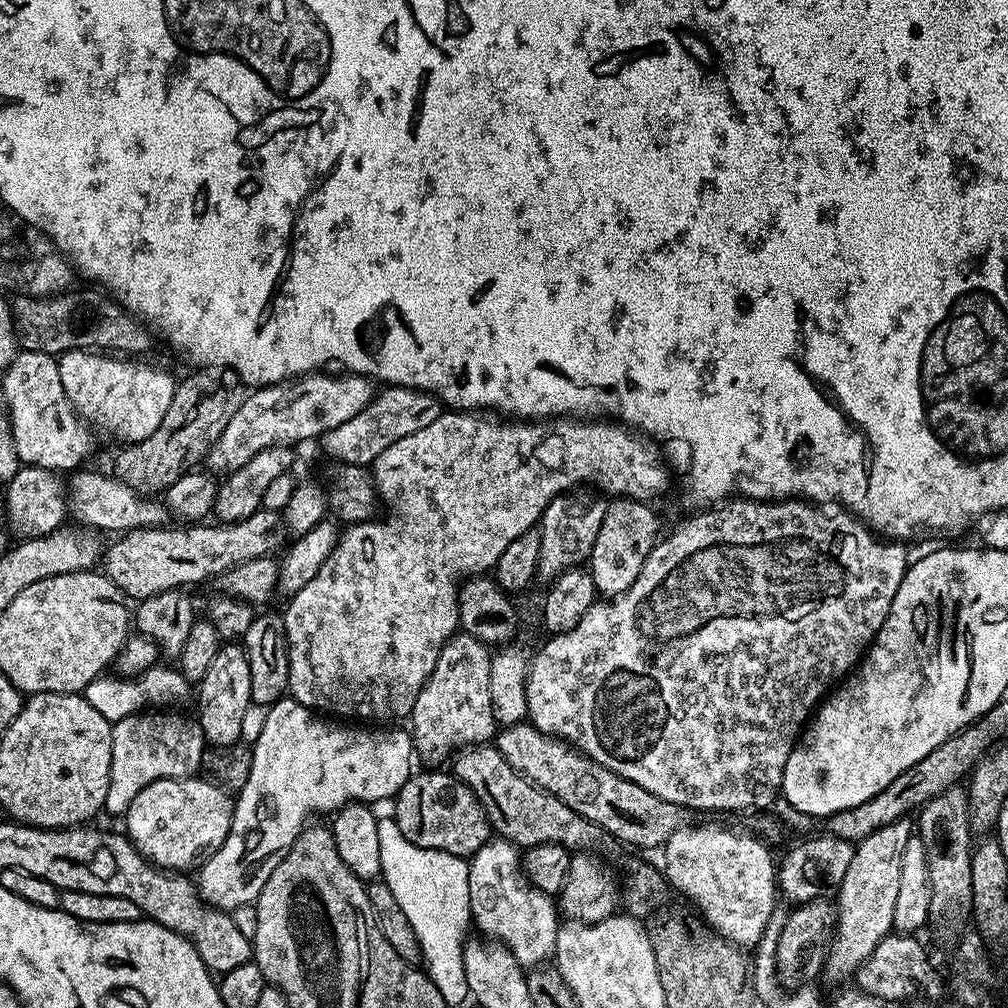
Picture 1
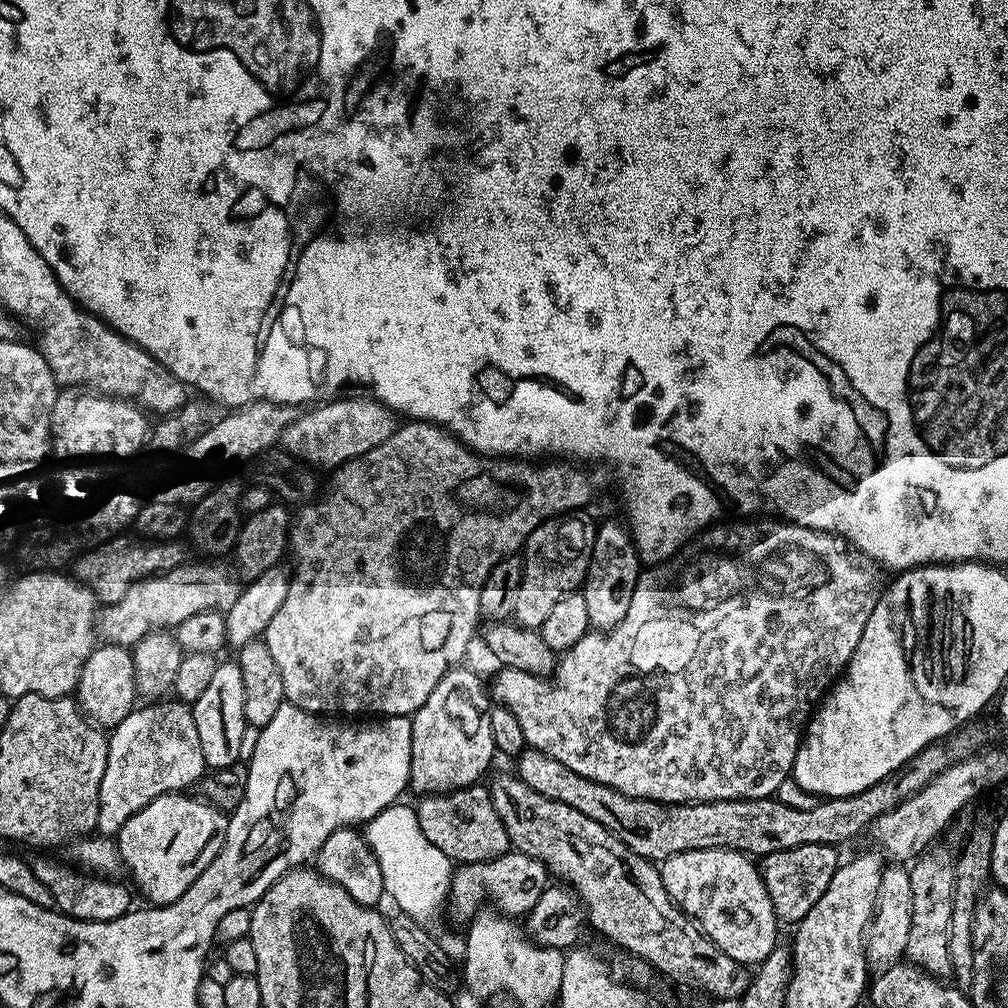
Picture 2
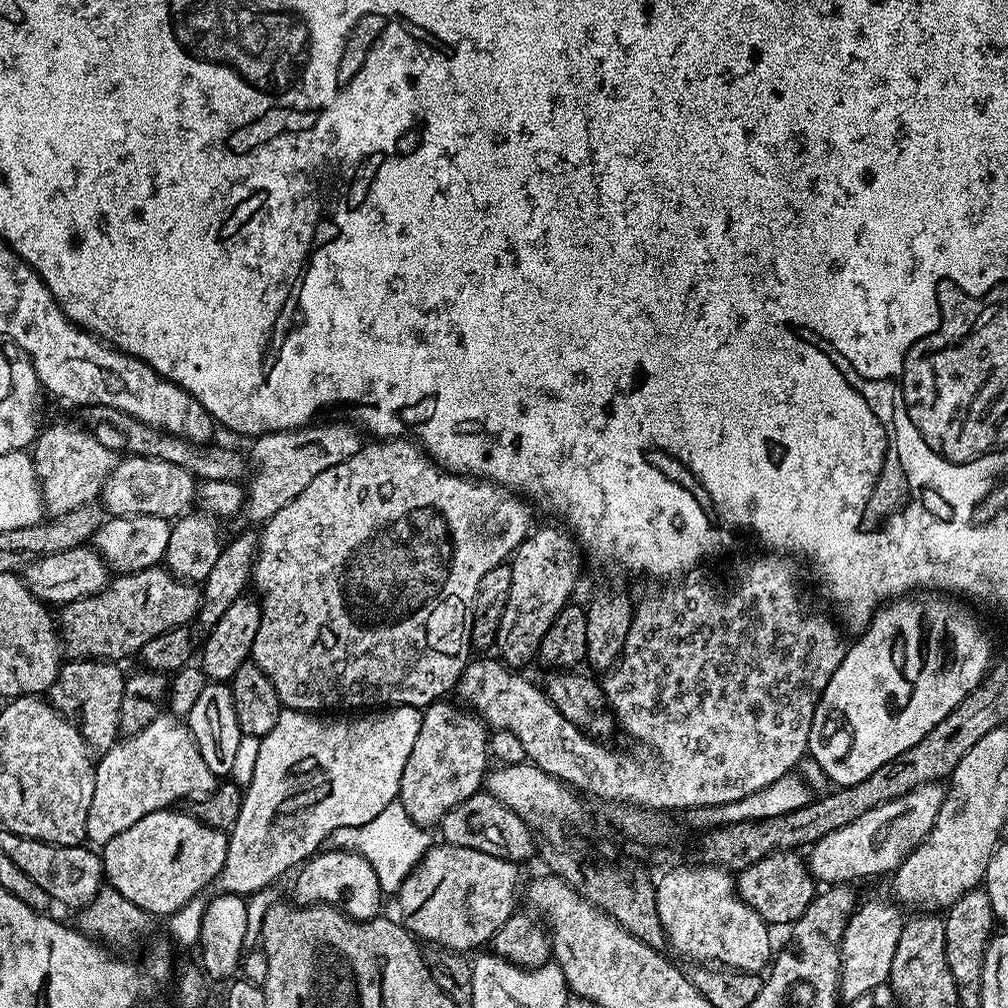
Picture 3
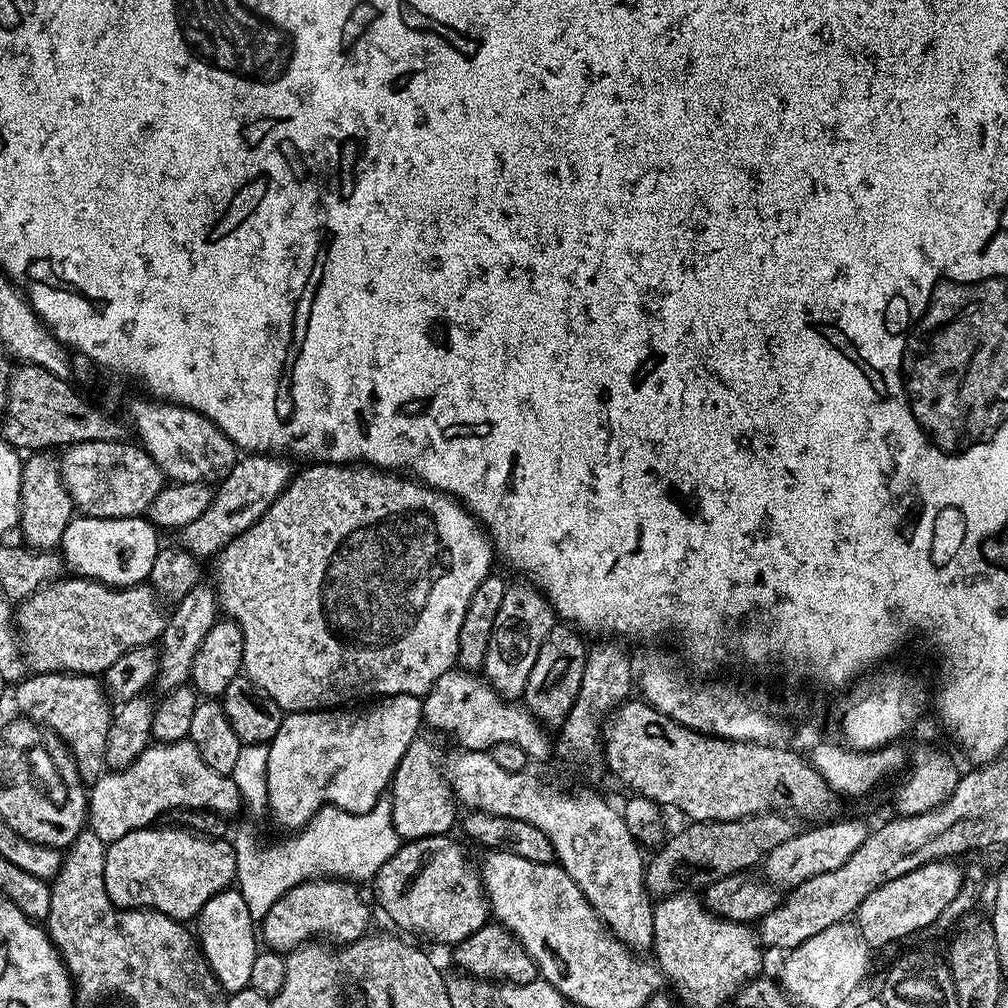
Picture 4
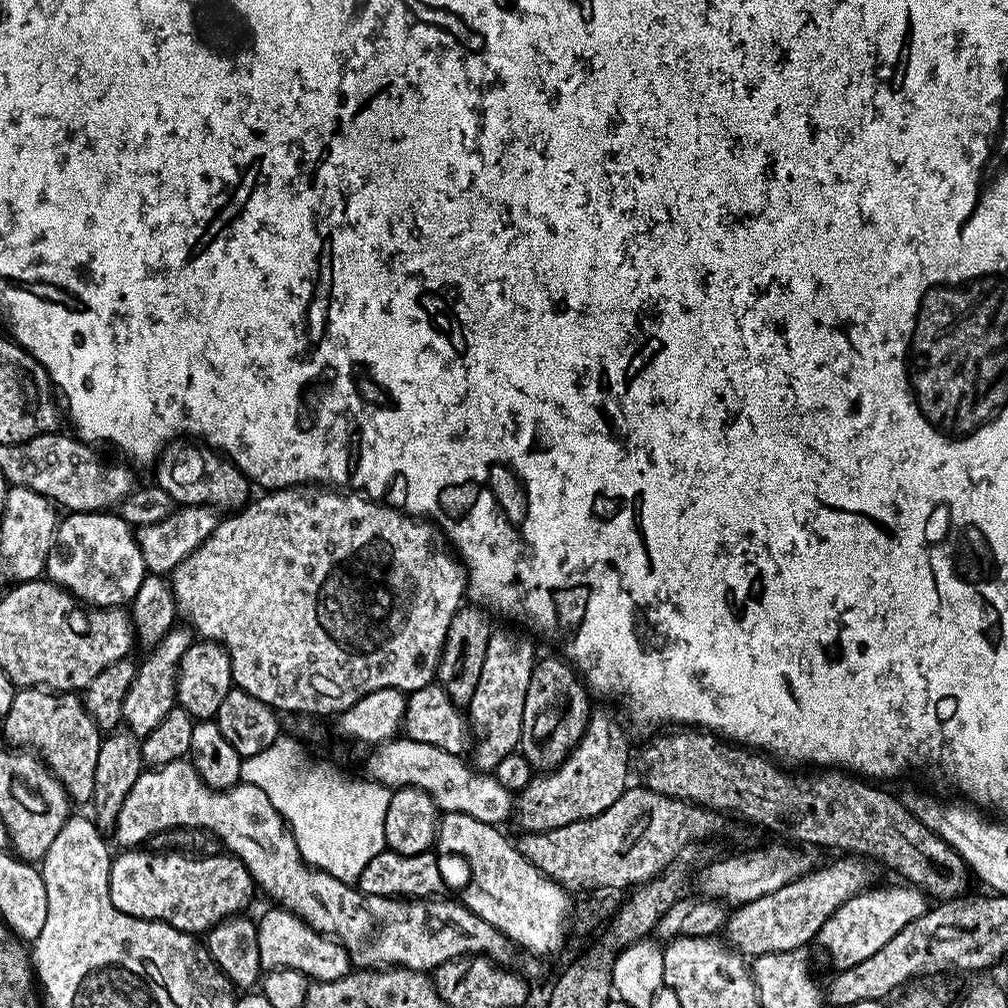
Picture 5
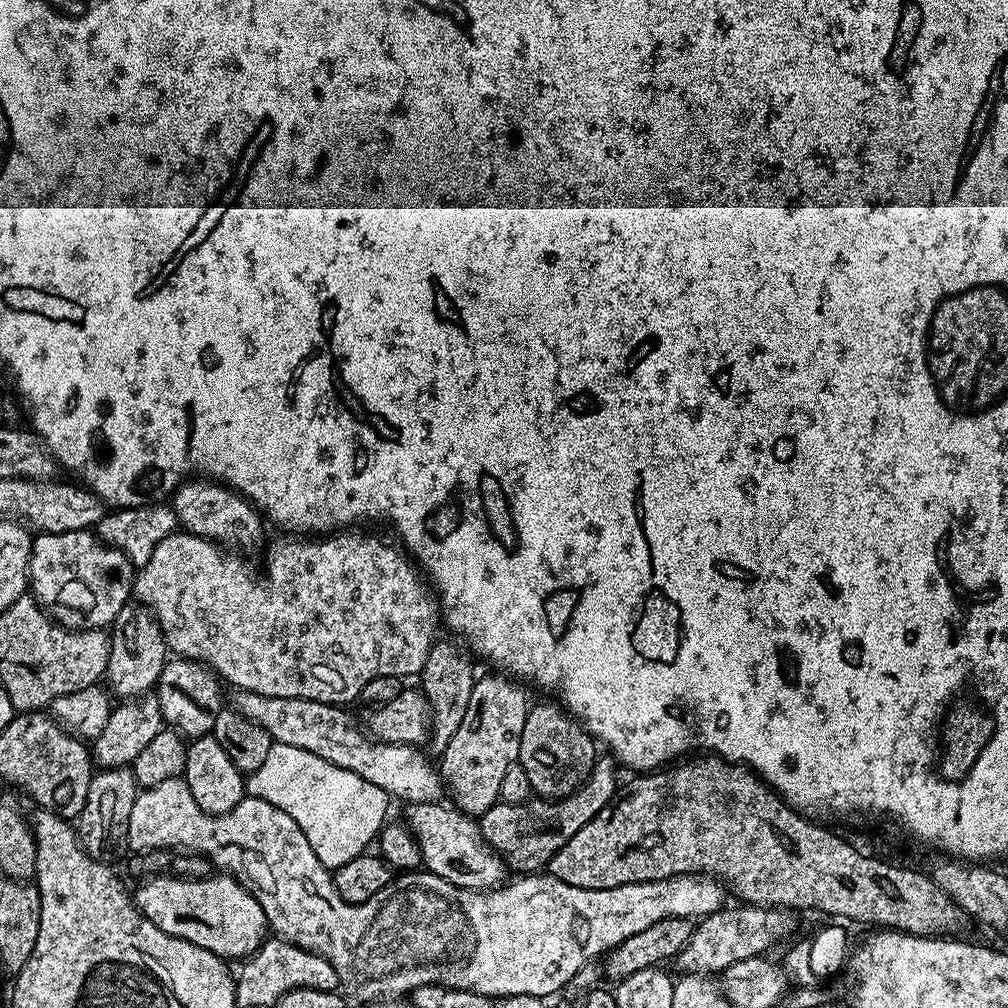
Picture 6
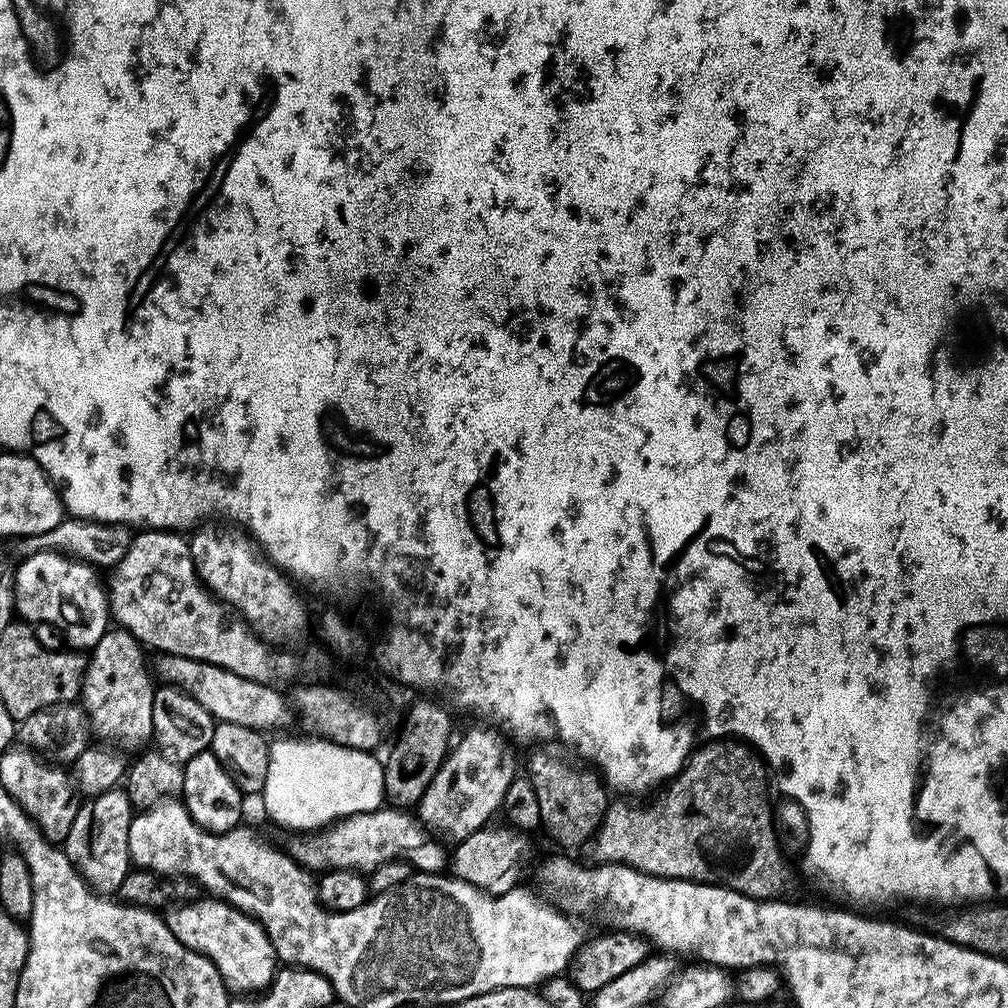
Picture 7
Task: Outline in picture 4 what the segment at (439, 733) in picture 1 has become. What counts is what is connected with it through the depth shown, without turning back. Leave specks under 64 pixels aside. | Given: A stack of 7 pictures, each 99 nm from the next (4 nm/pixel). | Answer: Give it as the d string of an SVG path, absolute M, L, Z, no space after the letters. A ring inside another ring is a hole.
M423 738L412 740L406 754L402 754L396 767L396 774L392 777L390 799L392 801L392 825L396 833L400 835L401 841L421 840L427 836L443 836L451 833L453 831L451 828L455 824L457 827L456 808L458 809L458 801L452 795L452 787L448 785L441 765L440 768L436 765L436 748L428 740L423 740Z

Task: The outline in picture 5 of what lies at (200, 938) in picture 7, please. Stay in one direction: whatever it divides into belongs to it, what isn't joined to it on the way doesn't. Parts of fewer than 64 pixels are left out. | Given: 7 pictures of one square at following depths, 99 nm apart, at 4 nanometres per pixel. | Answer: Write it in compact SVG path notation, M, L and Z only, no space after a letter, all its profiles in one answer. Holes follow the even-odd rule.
M124 850L112 861L110 902L122 914L161 920L183 932L207 933L222 920L241 915L252 900L254 881L237 856L199 856L175 850Z

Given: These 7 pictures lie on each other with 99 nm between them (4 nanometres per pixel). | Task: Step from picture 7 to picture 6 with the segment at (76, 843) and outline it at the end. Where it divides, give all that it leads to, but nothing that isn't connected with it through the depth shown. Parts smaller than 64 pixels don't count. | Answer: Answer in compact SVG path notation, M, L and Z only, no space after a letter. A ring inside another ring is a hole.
M131 767L126 768L106 768L97 771L90 782L89 794L86 796L84 808L78 817L78 835L81 844L84 845L85 852L93 860L107 861L108 856L116 856L120 851L125 851L128 842L128 819L130 810L134 806L138 795L138 785L132 777Z

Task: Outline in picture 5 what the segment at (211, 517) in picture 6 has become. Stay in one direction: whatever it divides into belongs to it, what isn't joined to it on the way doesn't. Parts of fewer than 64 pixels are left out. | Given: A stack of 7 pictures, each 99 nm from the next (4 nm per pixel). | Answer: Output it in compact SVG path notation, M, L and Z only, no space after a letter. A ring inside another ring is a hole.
M177 438L160 453L155 465L155 483L180 506L203 504L217 509L236 510L249 503L250 481L240 472L240 467L223 452L209 448L188 438Z

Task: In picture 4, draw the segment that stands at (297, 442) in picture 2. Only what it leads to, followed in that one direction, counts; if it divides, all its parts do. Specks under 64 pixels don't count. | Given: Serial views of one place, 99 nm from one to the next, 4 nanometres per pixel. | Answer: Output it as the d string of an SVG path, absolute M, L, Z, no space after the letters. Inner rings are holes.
M276 454L245 455L243 459L236 463L234 470L230 470L228 477L215 489L215 496L206 512L196 521L186 525L185 528L179 529L179 543L182 547L191 556L197 558L209 556L209 558L212 558L222 551L231 540L238 538L246 530L250 530L250 526L254 526L254 522L258 522L258 518L262 518L262 514L266 514L266 510L270 510L272 503L284 493L294 475L294 468L291 468L284 460L287 459Z

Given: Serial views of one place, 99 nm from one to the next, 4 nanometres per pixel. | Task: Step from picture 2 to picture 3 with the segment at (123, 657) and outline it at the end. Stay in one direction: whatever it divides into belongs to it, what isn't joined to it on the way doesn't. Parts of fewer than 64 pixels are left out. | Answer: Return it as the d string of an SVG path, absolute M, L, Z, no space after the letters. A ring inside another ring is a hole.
M76 658L65 661L46 693L52 707L64 716L74 718L74 723L89 749L98 756L104 755L120 738L122 692L125 673L115 661Z

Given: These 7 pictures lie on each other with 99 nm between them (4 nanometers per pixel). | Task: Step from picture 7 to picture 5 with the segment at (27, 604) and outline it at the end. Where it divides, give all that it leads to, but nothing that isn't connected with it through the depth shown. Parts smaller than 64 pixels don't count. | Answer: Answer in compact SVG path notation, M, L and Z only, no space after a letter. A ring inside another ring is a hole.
M70 512L64 517L47 556L47 579L93 607L115 608L131 603L148 572L133 527L114 512Z

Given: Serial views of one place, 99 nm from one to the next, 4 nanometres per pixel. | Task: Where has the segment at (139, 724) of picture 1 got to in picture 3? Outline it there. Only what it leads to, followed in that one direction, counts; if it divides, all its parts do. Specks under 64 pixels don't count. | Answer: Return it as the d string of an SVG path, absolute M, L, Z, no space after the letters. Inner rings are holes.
M171 714L156 716L138 734L118 739L109 752L95 761L95 766L94 798L90 798L90 814L86 818L86 840L92 846L110 842L110 838L130 830L146 814L163 812L189 798L205 796L218 783L210 766L202 762L202 754L198 754L185 721Z

